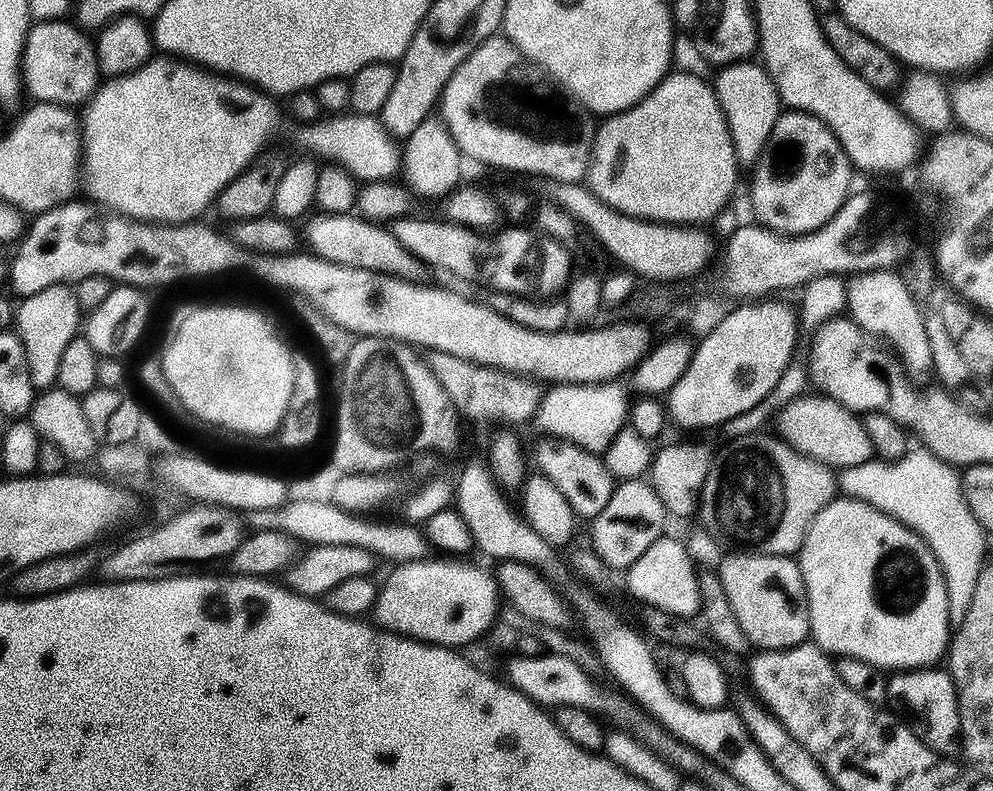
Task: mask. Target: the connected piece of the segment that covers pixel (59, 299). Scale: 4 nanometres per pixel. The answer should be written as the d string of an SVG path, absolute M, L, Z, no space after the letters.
M56 284L23 297L19 303L15 305L14 331L26 350L30 382L33 389L47 390L56 384L58 365L62 363L62 353L66 351L66 346L70 346L70 342L81 331L82 313L78 298L69 285Z

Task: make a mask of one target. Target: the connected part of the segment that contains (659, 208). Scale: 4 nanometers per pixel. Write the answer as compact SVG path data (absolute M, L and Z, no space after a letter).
M679 70L669 71L668 75L660 81L660 85L651 94L625 112L618 112L599 121L596 129L596 137L592 143L592 157L588 163L588 174L586 183L592 193L602 202L606 202L614 210L618 210L627 216L638 216L646 220L656 220L660 224L687 224L689 226L707 225L707 220L715 221L720 213L729 207L728 199L736 188L736 141L732 139L732 130L724 117L724 111L720 109L720 99L716 97L713 85L705 77L686 74Z

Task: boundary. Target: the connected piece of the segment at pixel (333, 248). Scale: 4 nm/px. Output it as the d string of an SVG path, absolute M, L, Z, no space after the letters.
M320 212L307 217L308 225L302 229L303 239L315 255L342 266L354 266L362 270L374 270L382 274L397 276L403 280L420 282L425 279L426 265L414 253L406 250L402 242L392 233L391 227L383 223L365 220L359 214L330 214Z

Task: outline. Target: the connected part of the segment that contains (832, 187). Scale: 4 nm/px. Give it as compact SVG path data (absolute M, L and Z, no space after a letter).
M781 111L778 122L768 139L768 145L760 153L760 159L756 161L751 172L752 205L750 208L755 213L755 219L760 224L789 236L802 236L808 232L815 232L830 222L838 214L839 208L843 206L854 188L852 187L853 166L836 140L836 135L821 120L808 112Z

